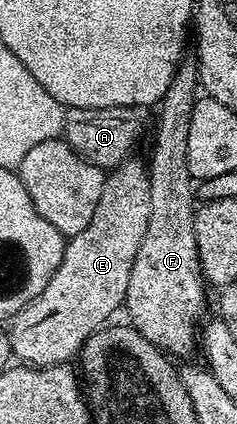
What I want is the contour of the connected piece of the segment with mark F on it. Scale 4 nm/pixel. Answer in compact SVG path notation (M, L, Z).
M194 54L183 55L176 74L172 74L172 82L168 82L168 90L164 90L162 99L156 105L158 121L154 124L154 149L150 152L150 160L148 159L152 214L148 214L148 230L144 230L144 240L140 242L140 250L136 250L136 258L132 262L132 274L128 278L124 305L124 312L130 315L128 320L132 327L140 334L144 334L148 342L152 342L174 358L186 356L193 348L195 351L199 347L200 321L203 319L202 311L206 308L206 291L208 291L206 277L202 275L200 258L196 250L194 233L196 188L188 170L188 125L192 122L192 106L199 92L198 57Z

